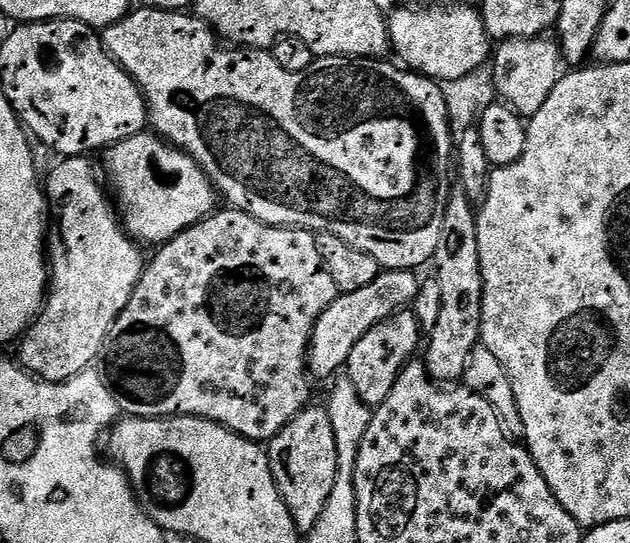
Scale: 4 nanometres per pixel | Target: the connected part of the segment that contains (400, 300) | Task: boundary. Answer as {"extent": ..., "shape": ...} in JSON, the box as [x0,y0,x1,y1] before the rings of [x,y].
{"extent":[308,270,421,379],"shape":[[[384,270],[366,288],[358,292],[340,294],[318,320],[312,333],[312,344],[308,348],[308,368],[313,379],[339,375],[348,365],[354,344],[370,332],[382,320],[386,320],[397,310],[411,307],[412,301],[421,297],[420,282],[411,270]]]}

